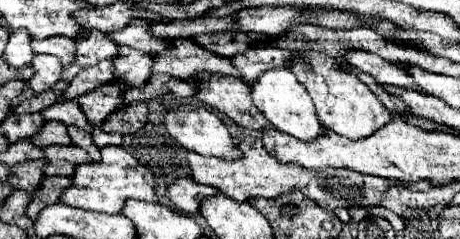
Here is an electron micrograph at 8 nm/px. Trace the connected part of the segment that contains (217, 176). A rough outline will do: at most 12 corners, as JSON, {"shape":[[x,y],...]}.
{"shape":[[261,138],[243,160],[187,152],[193,180],[237,202],[299,190],[317,206],[381,206],[389,180],[281,164]]}

